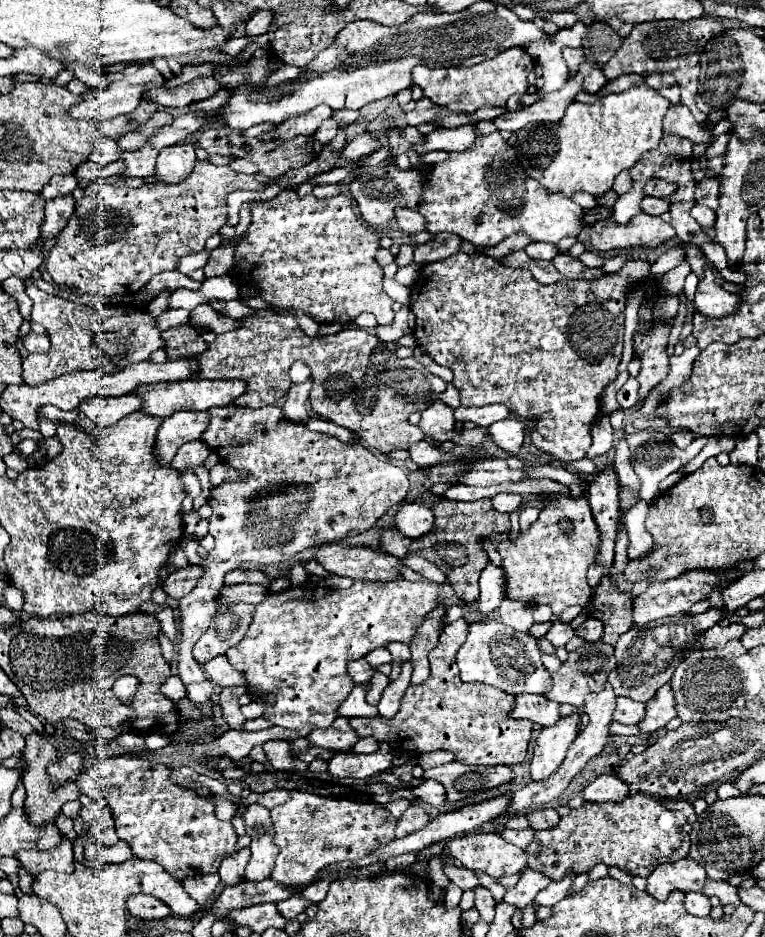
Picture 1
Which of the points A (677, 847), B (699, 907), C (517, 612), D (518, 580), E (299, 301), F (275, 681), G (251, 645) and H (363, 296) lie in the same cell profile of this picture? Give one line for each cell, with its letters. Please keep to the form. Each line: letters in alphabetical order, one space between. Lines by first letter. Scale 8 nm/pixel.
A
B
C
D
E H
F G

